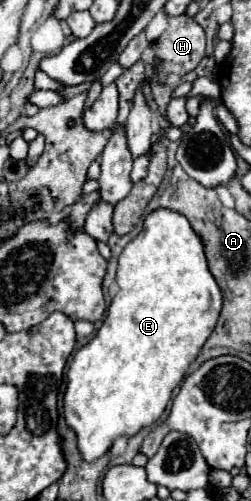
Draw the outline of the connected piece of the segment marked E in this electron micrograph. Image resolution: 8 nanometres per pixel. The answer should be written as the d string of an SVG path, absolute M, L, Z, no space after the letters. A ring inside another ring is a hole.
M156 209L152 211L146 219L144 219L144 227L142 231L124 247L124 251L120 253L118 257L118 271L116 271L116 283L118 283L118 293L114 295L110 307L108 307L108 317L104 319L104 325L98 329L98 333L74 355L70 367L68 367L68 381L66 381L66 393L64 393L64 419L66 419L66 425L70 429L74 429L76 433L76 439L78 439L78 451L82 455L84 461L92 463L96 459L100 459L104 453L110 451L112 443L118 439L118 437L134 437L136 433L140 433L144 427L150 427L158 421L158 417L164 413L170 397L172 397L172 389L176 385L180 385L180 381L184 379L186 375L186 369L190 367L190 363L198 357L204 341L210 337L216 321L218 321L218 315L220 315L220 309L222 309L222 293L208 269L208 263L206 263L206 255L204 255L204 245L200 241L200 237L192 231L188 219L176 211L168 211L168 209Z

